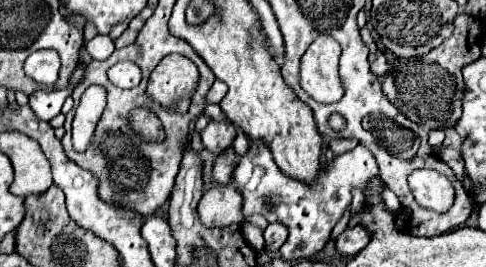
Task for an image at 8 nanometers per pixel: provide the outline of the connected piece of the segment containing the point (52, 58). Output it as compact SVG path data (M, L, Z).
M38 50L38 52L30 54L24 64L26 74L32 80L46 84L46 86L52 86L56 82L58 68L60 68L60 60L54 50Z

